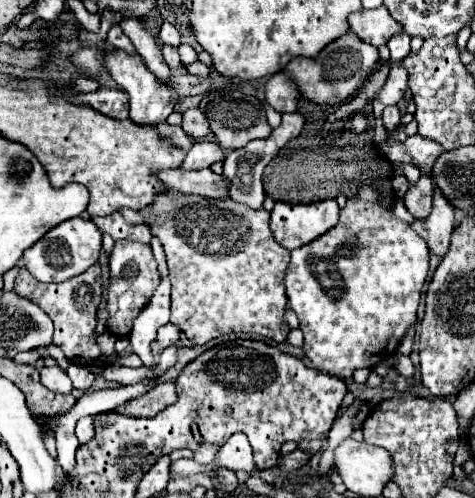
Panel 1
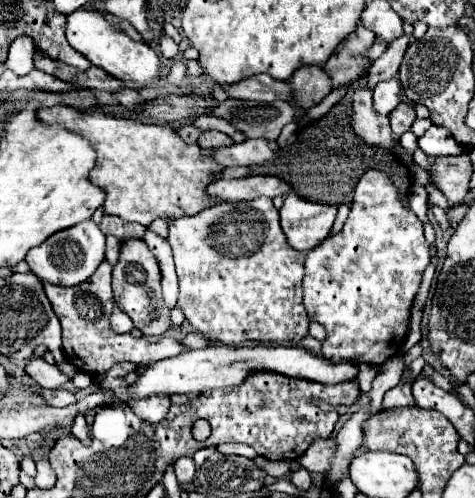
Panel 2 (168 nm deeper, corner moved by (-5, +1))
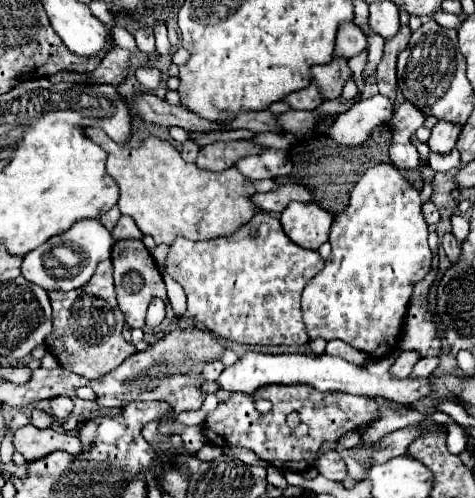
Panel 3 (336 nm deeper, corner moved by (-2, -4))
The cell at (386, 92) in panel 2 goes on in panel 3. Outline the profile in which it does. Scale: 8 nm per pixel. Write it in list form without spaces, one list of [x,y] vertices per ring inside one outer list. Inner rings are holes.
[[[377,94],[353,104],[351,110],[339,114],[329,128],[331,140],[343,146],[367,144],[375,126],[389,122],[393,116],[393,104],[389,98]]]

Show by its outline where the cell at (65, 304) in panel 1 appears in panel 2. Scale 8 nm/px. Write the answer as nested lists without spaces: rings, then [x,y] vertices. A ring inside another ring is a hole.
[[[104,261],[96,269],[96,273],[80,285],[58,287],[52,283],[44,283],[44,291],[52,303],[52,309],[56,311],[56,315],[62,323],[62,347],[64,347],[66,357],[70,357],[70,349],[72,349],[74,355],[80,357],[92,373],[102,375],[102,373],[110,371],[112,365],[116,365],[116,363],[130,361],[134,365],[150,365],[158,359],[174,357],[174,355],[182,353],[184,347],[172,337],[166,337],[160,343],[150,343],[146,339],[136,339],[132,335],[118,335],[118,333],[110,331],[110,327],[108,327],[108,315],[112,311],[110,273],[112,273],[112,267]]]

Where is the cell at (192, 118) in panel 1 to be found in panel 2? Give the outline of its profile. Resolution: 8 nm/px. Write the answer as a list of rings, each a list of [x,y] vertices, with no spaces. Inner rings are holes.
[[[202,131],[198,145],[202,149],[214,149],[214,147],[220,147],[220,145],[232,145],[232,139],[226,133],[220,133],[220,131]]]

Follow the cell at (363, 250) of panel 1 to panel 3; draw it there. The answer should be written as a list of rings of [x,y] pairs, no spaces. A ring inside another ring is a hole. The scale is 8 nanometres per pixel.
[[[377,164],[361,176],[351,192],[349,208],[333,220],[329,236],[333,252],[325,260],[325,268],[309,280],[303,290],[301,308],[309,340],[339,338],[373,358],[383,358],[397,350],[413,286],[431,270],[431,248],[427,244],[429,230],[421,214],[419,194],[421,192],[407,182],[393,164]]]

